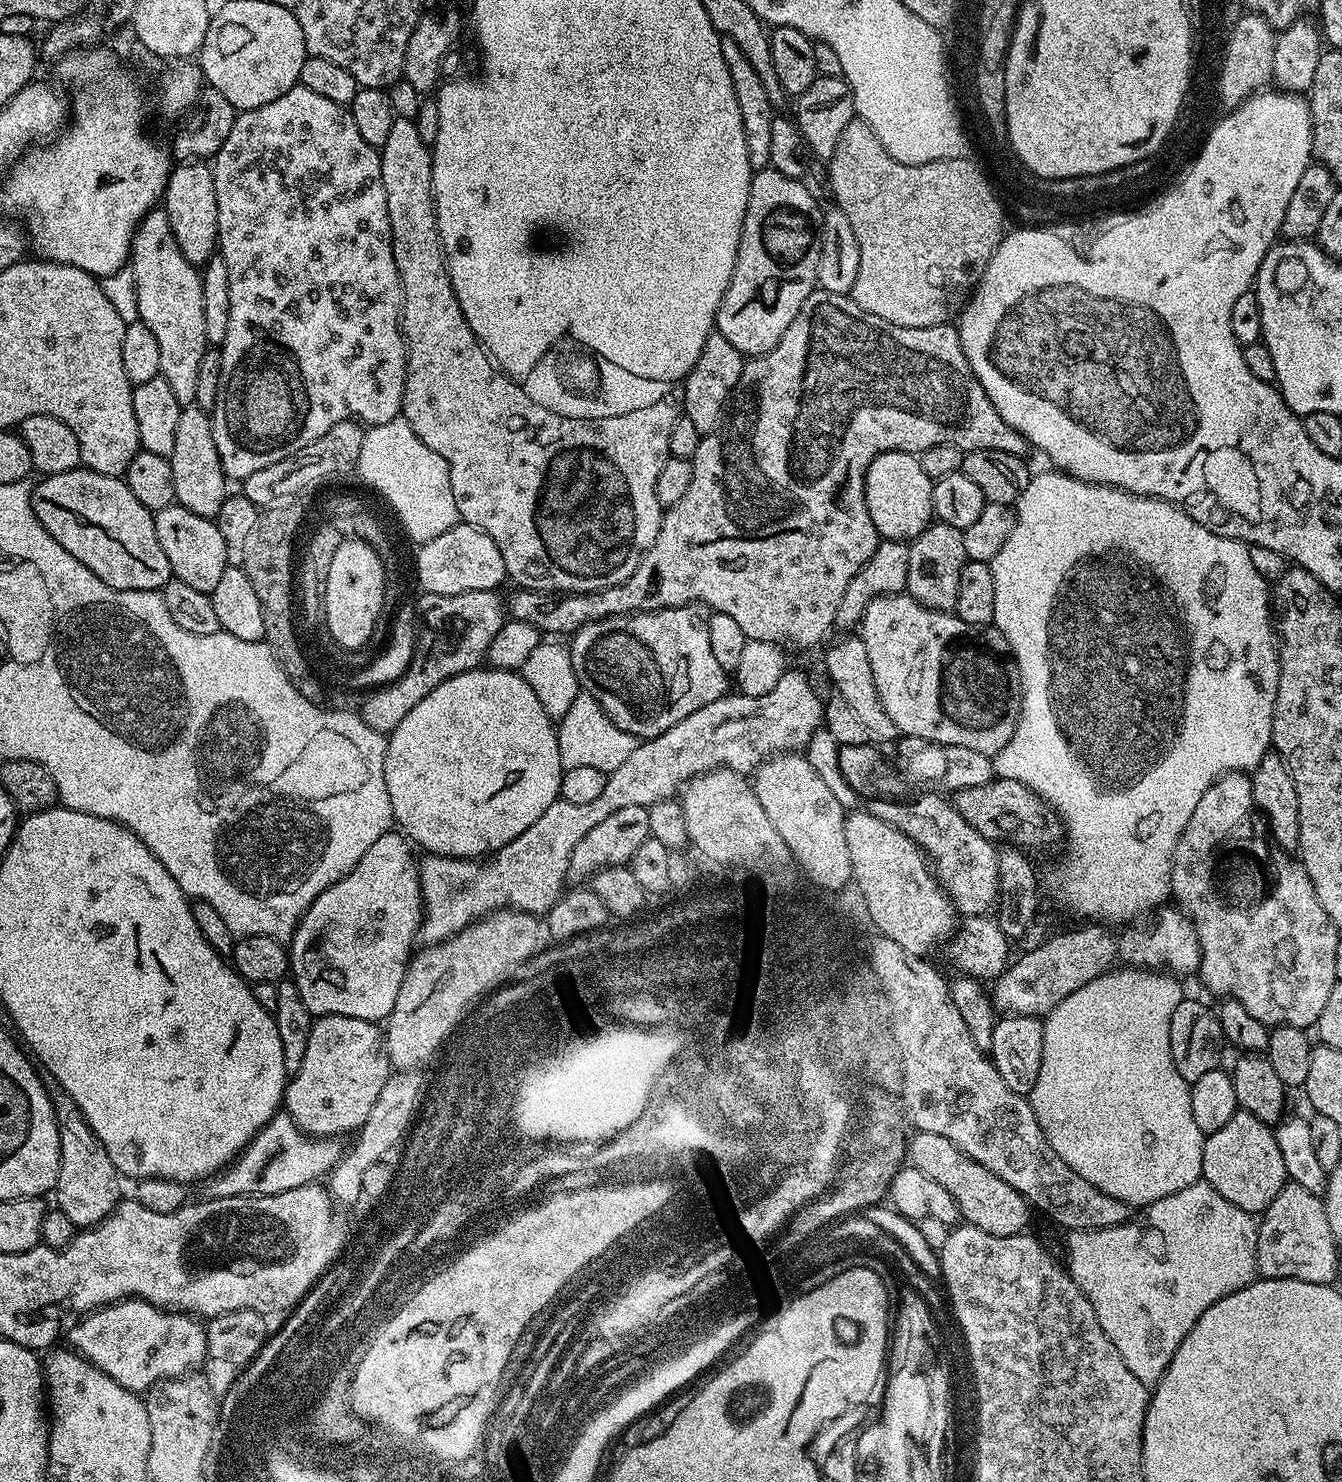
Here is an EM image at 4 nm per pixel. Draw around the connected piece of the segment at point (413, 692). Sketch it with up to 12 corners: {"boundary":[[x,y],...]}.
{"boundary":[[496,590],[421,595],[409,668],[365,695],[391,734],[434,686],[485,663]]}

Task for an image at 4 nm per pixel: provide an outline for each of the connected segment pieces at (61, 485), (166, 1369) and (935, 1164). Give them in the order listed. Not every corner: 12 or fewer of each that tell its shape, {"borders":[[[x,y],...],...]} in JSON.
{"borders":[[[83,466],[35,481],[46,534],[114,590],[173,579],[155,515]],[[129,1298],[67,1329],[144,1394],[209,1359],[205,1325]],[[917,1131],[911,1167],[950,1194],[967,1223],[1021,1235],[1027,1200],[942,1138]]]}

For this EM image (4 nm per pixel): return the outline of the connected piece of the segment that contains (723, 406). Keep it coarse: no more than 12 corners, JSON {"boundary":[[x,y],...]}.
{"boundary":[[713,331],[682,381],[702,434],[726,415],[746,357]]}

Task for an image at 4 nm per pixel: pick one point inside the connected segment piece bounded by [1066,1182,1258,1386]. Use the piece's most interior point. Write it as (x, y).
(1149, 1279)

